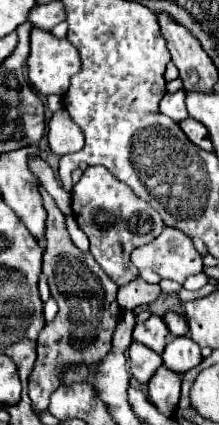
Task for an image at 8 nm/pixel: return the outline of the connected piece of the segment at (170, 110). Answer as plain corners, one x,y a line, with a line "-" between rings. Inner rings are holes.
177,91
177,93
167,93
161,103
159,103
159,111
167,117
171,117
173,121
183,121
187,119
187,107
185,107
185,91

